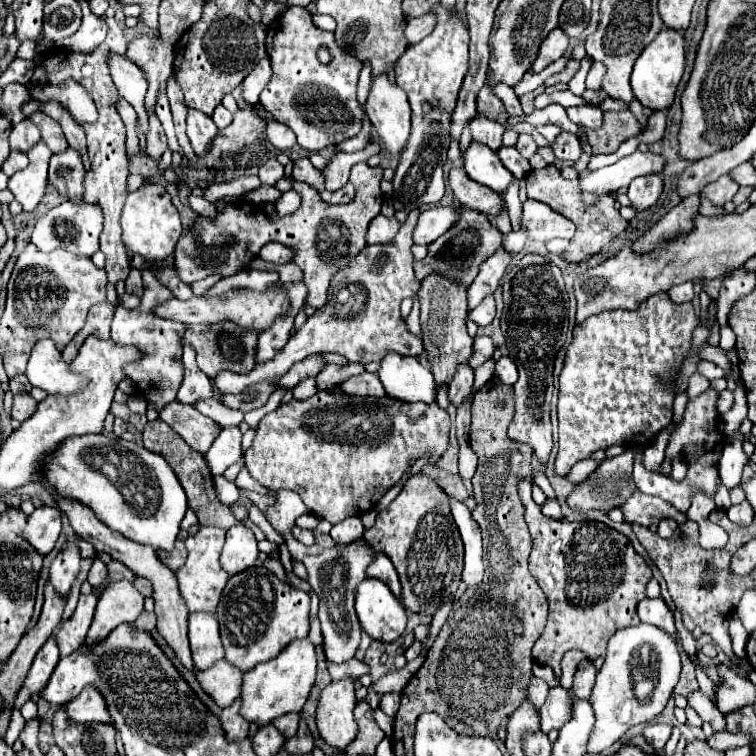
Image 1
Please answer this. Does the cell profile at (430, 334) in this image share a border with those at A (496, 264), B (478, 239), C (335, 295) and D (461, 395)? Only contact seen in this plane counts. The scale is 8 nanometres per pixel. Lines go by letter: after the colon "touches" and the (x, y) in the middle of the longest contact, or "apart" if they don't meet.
A: touches (467, 299)
B: touches (444, 276)
C: touches (422, 343)
D: touches (454, 372)

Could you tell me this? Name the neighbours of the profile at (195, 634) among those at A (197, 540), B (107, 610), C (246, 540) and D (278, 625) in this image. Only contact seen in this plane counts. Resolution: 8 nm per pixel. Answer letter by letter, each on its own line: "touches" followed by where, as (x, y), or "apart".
A: touches (202, 611)
B: apart
C: apart
D: touches (220, 636)

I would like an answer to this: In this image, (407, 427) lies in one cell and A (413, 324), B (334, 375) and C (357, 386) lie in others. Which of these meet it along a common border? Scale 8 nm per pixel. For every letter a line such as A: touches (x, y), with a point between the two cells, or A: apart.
A: apart
B: touches (327, 389)
C: touches (361, 396)

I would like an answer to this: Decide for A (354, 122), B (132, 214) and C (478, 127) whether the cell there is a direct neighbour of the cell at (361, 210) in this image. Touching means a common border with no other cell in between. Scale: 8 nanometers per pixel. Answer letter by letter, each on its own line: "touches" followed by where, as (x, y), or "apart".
A: apart
B: touches (177, 242)
C: apart

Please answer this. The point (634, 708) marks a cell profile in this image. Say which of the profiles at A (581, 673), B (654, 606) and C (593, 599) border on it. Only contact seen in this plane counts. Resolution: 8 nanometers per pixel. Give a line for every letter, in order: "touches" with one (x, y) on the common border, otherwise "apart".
A: touches (593, 685)
B: touches (658, 628)
C: touches (616, 632)

